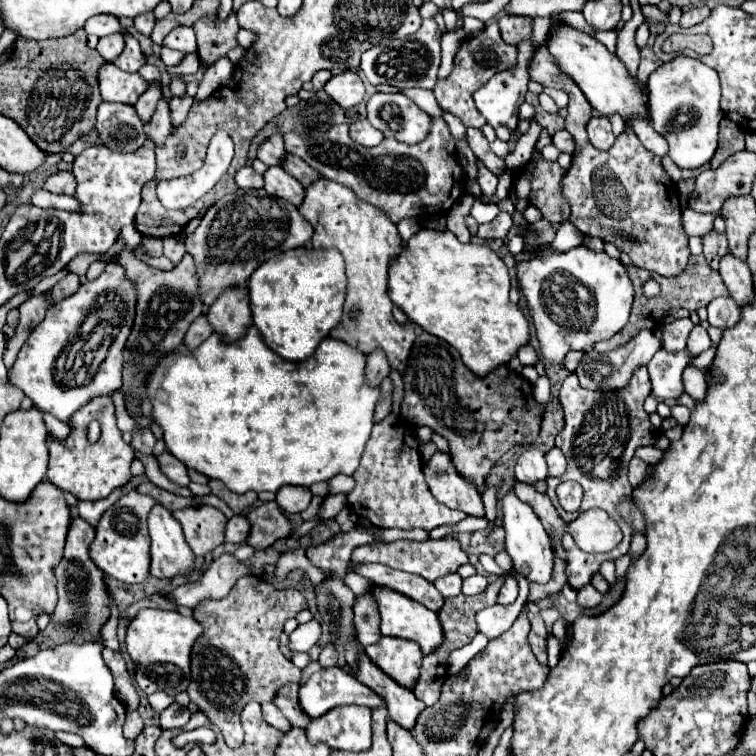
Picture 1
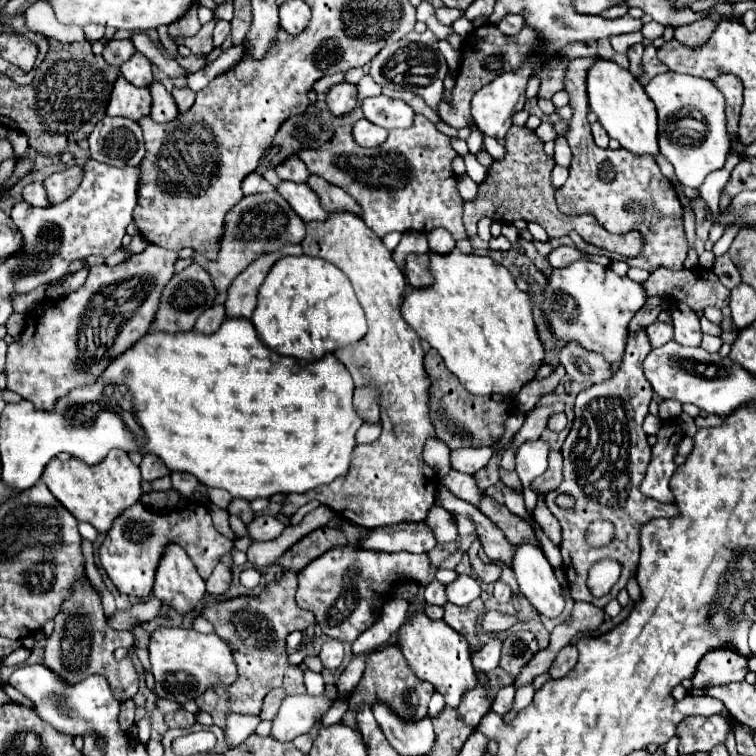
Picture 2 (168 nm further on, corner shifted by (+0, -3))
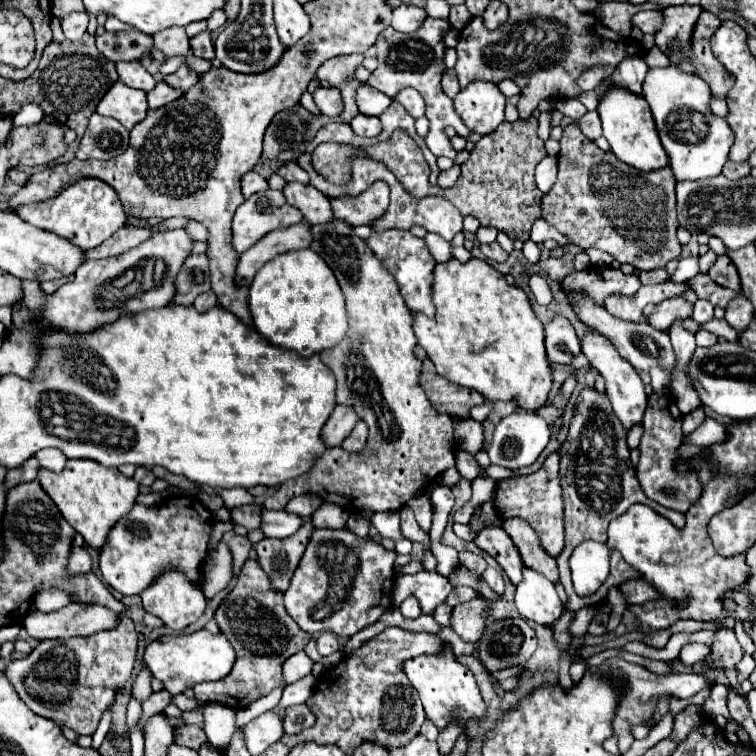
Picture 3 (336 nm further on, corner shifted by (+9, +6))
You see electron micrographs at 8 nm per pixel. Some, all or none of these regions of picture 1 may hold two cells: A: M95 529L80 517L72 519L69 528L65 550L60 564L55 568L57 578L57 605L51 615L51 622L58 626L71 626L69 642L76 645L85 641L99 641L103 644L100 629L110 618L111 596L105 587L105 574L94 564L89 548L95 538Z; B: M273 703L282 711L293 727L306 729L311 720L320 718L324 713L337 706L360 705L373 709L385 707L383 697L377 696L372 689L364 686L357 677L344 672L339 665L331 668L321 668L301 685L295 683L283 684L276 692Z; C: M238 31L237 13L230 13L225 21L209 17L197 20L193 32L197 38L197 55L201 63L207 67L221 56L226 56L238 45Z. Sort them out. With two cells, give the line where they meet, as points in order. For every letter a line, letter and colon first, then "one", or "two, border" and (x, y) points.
A: one
B: two, border (299, 685), (297, 703), (299, 708), (311, 719)
C: one

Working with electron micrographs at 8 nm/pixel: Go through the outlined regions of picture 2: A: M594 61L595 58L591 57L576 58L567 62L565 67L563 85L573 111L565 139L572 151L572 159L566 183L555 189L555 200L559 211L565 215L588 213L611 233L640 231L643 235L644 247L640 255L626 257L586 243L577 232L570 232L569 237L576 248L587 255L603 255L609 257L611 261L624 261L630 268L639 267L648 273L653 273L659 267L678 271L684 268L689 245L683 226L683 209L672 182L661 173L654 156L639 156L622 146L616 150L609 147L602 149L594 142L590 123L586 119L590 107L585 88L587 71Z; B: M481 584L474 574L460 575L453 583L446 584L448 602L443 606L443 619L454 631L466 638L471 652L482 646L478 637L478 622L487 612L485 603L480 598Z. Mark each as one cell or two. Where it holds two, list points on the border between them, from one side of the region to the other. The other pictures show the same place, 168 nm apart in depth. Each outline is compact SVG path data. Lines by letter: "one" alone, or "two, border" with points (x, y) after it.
A: one
B: two, border (479, 598), (475, 598), (462, 605), (448, 602)

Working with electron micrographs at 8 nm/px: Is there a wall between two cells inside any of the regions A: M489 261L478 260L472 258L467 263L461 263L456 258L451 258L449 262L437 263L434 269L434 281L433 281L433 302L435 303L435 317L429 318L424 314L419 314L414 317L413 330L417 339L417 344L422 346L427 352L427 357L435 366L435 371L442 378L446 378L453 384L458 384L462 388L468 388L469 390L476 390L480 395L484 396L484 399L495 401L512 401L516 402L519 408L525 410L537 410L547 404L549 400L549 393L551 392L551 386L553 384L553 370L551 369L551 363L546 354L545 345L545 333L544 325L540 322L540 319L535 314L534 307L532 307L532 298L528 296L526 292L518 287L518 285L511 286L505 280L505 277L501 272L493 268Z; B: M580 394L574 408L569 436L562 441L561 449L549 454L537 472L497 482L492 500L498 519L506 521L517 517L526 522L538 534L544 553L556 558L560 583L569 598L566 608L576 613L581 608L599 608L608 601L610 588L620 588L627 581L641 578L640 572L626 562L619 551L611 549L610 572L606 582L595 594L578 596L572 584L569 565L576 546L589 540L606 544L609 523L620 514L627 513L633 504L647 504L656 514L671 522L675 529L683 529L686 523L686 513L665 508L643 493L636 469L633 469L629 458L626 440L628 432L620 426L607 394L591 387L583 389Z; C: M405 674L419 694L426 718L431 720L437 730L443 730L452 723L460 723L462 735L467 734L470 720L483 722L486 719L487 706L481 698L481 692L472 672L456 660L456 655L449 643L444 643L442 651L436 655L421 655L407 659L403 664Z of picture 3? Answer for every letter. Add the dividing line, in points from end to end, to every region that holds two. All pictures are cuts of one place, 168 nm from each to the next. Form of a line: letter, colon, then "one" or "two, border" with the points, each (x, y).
A: one
B: two, border (558, 452), (559, 482), (563, 502), (564, 545), (556, 559)
C: one

